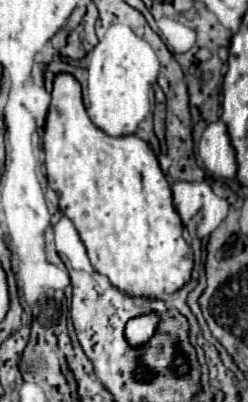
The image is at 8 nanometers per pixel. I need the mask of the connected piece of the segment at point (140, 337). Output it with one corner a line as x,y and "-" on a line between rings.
132,319
126,325
126,339
130,345
142,345
150,339
154,327
158,325
158,319

